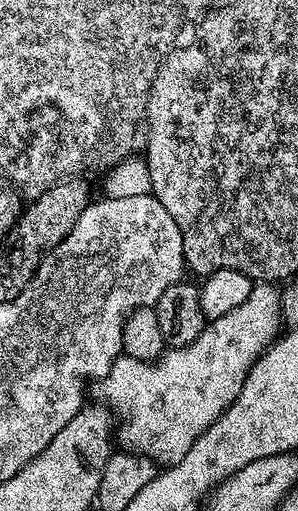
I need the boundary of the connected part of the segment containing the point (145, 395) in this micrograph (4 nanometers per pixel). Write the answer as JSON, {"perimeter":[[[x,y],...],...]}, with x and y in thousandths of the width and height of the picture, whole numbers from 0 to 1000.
{"perimeter":[[[913,552],[849,554],[836,581],[805,599],[728,626],[695,628],[644,673],[567,679],[523,705],[470,706],[419,693],[393,697],[376,720],[336,742],[319,759],[326,771],[339,775],[332,781],[383,802],[399,820],[403,814],[416,820],[396,830],[406,879],[503,896],[527,912],[567,912],[621,896],[668,853],[799,779],[832,728],[859,714],[872,695],[930,663],[946,642],[946,620],[943,573],[933,564],[926,571],[926,564],[930,558]]]}

